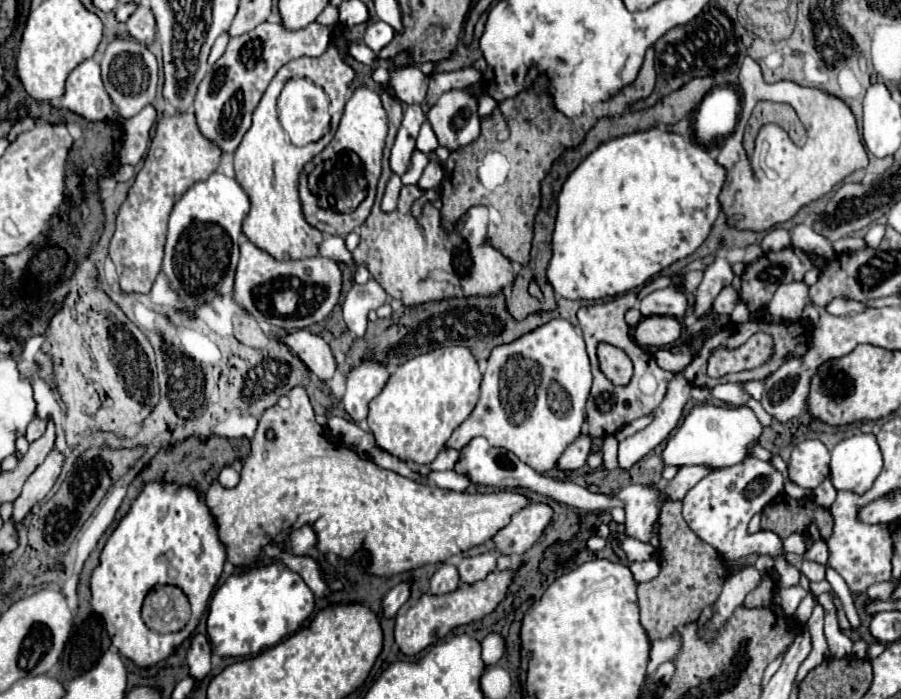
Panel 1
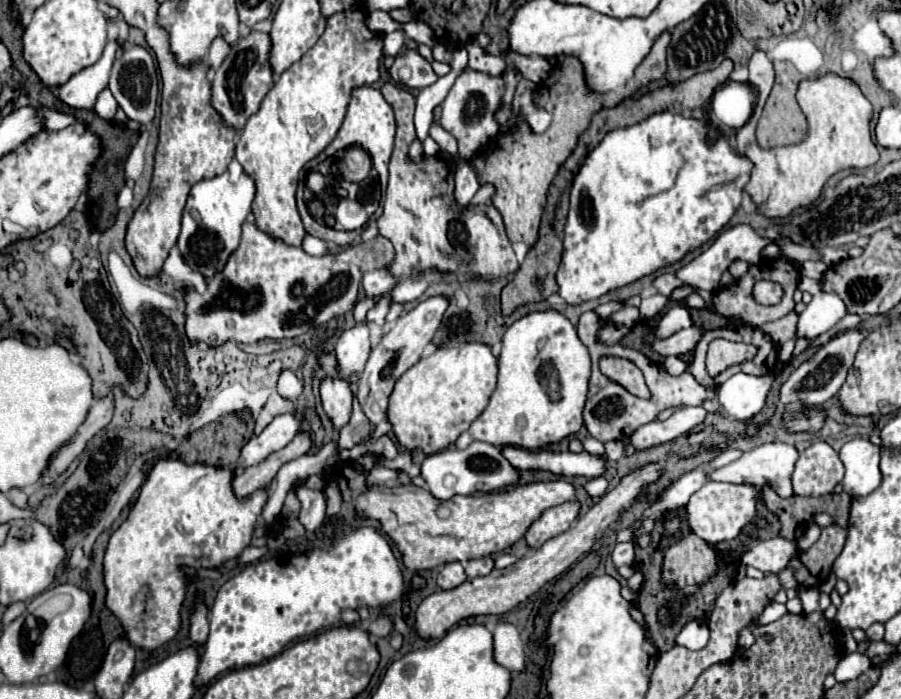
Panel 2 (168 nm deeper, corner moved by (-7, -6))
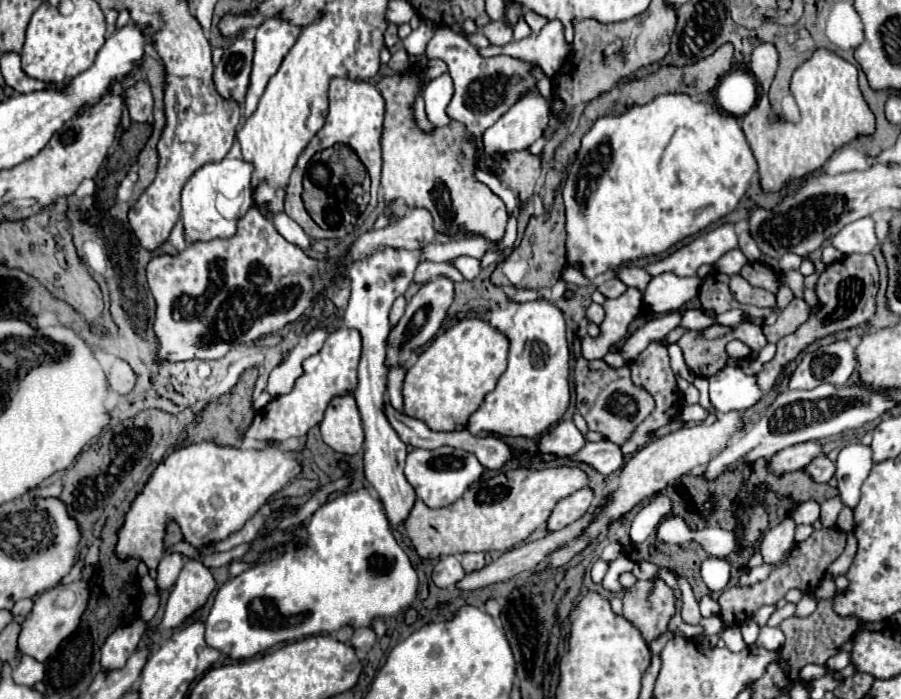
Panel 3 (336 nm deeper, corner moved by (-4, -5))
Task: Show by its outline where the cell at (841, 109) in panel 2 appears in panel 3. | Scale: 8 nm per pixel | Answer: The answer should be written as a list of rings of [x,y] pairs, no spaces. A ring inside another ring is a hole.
[[[759,44],[753,50],[749,70],[755,74],[761,94],[751,112],[741,118],[741,130],[751,132],[751,138],[747,136],[747,140],[759,166],[759,182],[763,192],[783,190],[791,180],[819,170],[841,146],[859,136],[873,136],[875,132],[875,116],[859,90],[857,68],[829,50],[817,50],[793,74],[791,94],[797,100],[801,122],[789,124],[771,120],[767,92],[777,70],[777,60],[779,56],[773,44]]]

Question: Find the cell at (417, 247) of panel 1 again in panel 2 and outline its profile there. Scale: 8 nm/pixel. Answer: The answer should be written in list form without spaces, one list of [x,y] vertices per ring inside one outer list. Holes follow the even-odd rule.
[[[384,83],[382,95],[396,115],[396,141],[390,159],[386,203],[384,213],[378,217],[380,235],[390,239],[396,249],[390,271],[396,277],[408,277],[418,269],[436,267],[452,271],[454,275],[476,271],[482,279],[498,279],[516,271],[518,261],[498,209],[492,203],[466,205],[462,209],[462,205],[456,203],[452,157],[438,153],[434,157],[408,161],[408,145],[416,137],[412,123],[414,95],[396,83]]]

